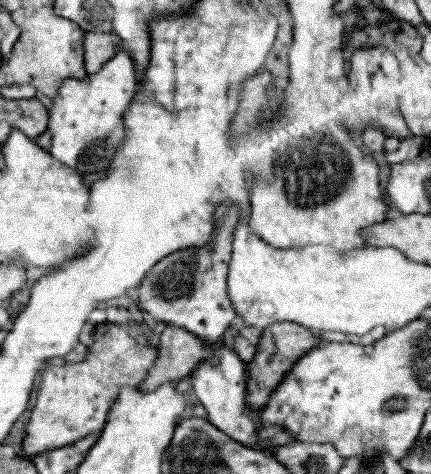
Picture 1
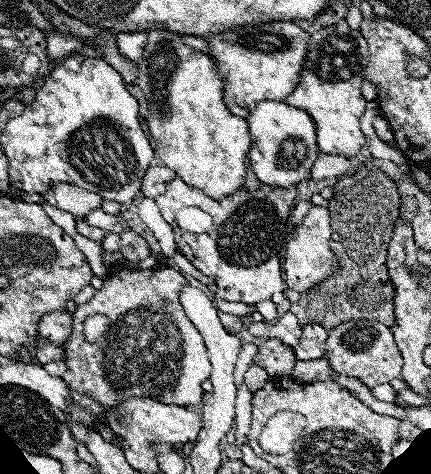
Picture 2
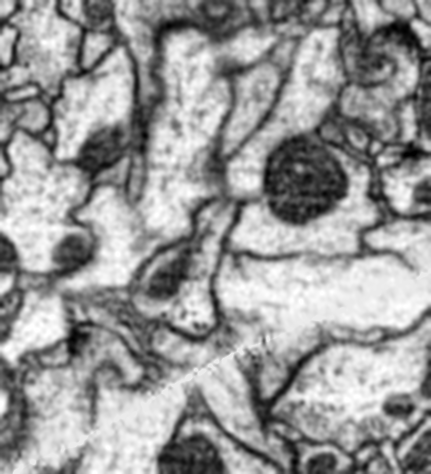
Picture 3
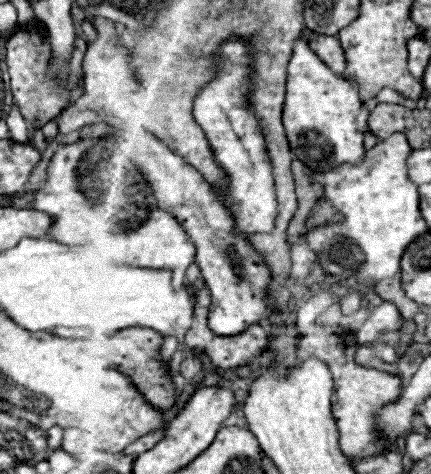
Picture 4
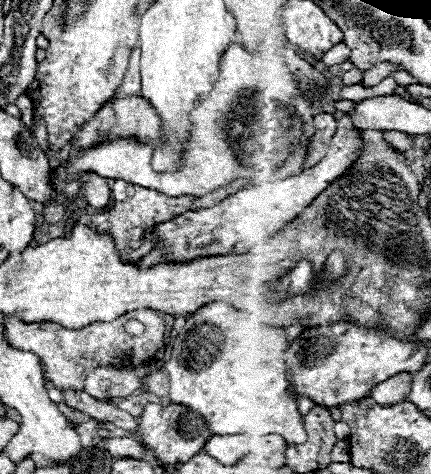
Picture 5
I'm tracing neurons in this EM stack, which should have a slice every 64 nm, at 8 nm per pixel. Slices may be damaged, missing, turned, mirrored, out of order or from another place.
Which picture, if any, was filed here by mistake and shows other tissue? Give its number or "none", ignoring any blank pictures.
2

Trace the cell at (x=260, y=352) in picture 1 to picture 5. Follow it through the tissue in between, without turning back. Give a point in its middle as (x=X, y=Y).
(x=133, y=116)

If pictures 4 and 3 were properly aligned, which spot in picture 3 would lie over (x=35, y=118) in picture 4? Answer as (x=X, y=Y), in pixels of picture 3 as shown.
(x=390, y=130)

